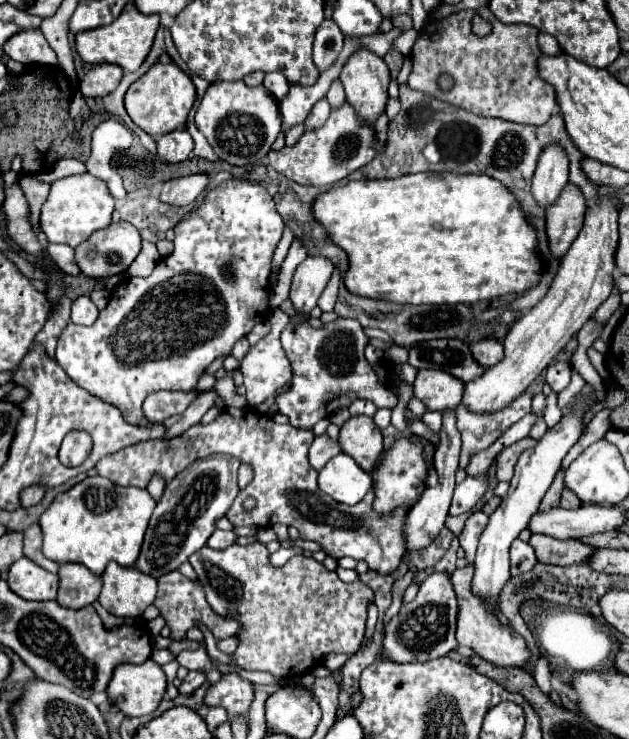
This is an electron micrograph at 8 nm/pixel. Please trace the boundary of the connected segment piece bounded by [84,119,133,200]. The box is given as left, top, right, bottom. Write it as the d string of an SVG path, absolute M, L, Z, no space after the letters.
M114 119L106 120L93 131L91 154L84 162L86 172L104 180L116 200L126 200L126 190L120 174L110 162L118 152L128 150L132 141L133 135L124 125Z

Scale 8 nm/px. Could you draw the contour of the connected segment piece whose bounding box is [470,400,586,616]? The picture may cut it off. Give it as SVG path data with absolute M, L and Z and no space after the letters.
M586 400L578 402L570 416L562 418L556 426L552 426L546 432L546 436L538 442L536 448L526 450L520 456L520 460L516 464L514 478L510 482L510 490L502 498L502 504L496 508L496 512L490 516L490 522L488 522L488 526L484 528L484 532L480 536L478 552L476 552L476 558L474 558L474 578L472 578L470 592L482 600L488 614L492 614L492 616L496 612L500 612L500 592L502 592L504 584L510 578L508 548L516 540L516 536L526 528L532 514L538 512L540 500L544 498L544 494L550 488L556 472L560 470L560 464L562 464L564 456L578 442L578 438L582 434L582 420L584 420L584 410L582 408L584 408L584 402Z

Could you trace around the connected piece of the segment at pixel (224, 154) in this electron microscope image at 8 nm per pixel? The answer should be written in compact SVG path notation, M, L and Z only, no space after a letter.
M212 82L196 110L196 126L206 136L220 160L236 166L260 162L280 134L282 118L278 100L264 86L236 82Z

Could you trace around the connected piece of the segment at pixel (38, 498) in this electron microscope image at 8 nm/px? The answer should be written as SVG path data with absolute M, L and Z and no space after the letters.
M28 488L28 492L24 492L24 496L22 496L22 504L36 506L42 502L42 498L44 498L44 488Z

